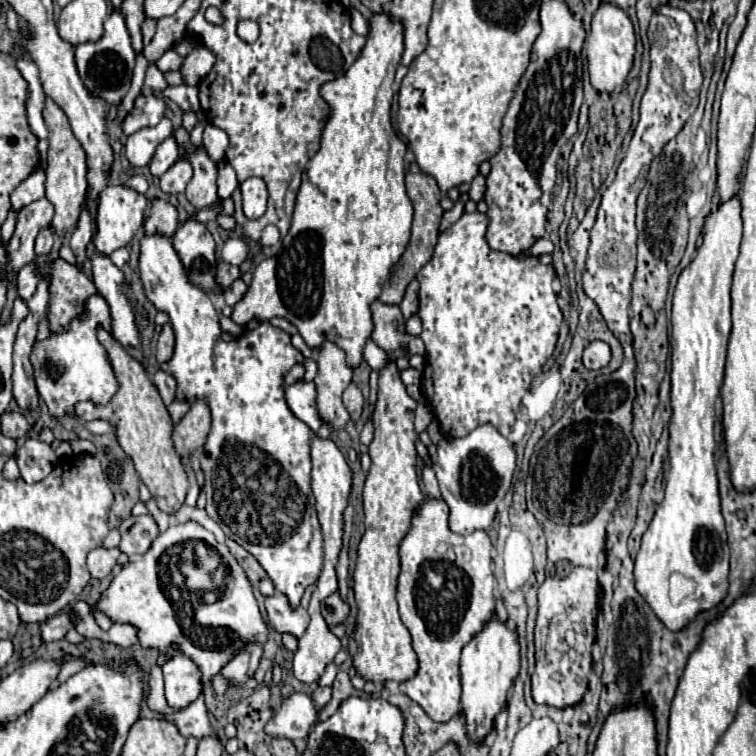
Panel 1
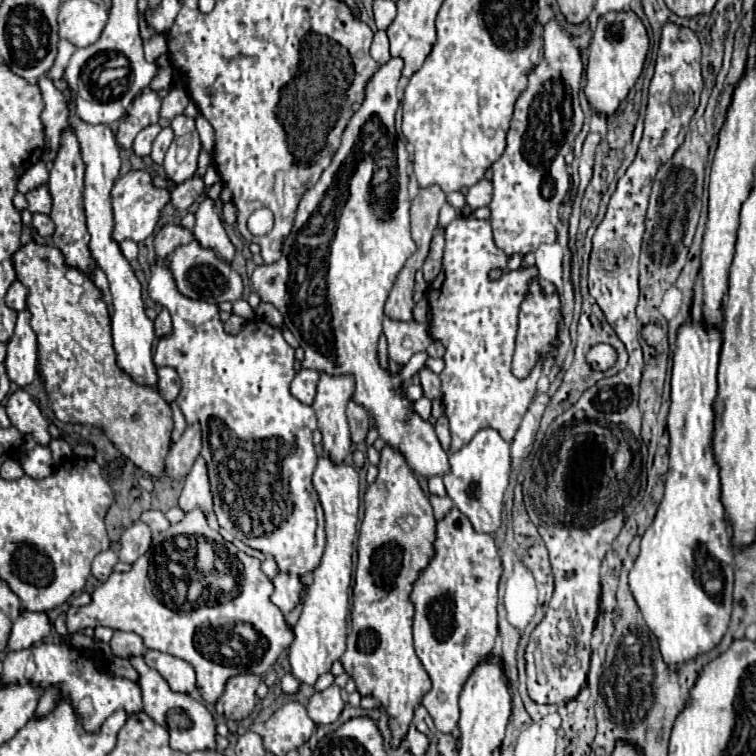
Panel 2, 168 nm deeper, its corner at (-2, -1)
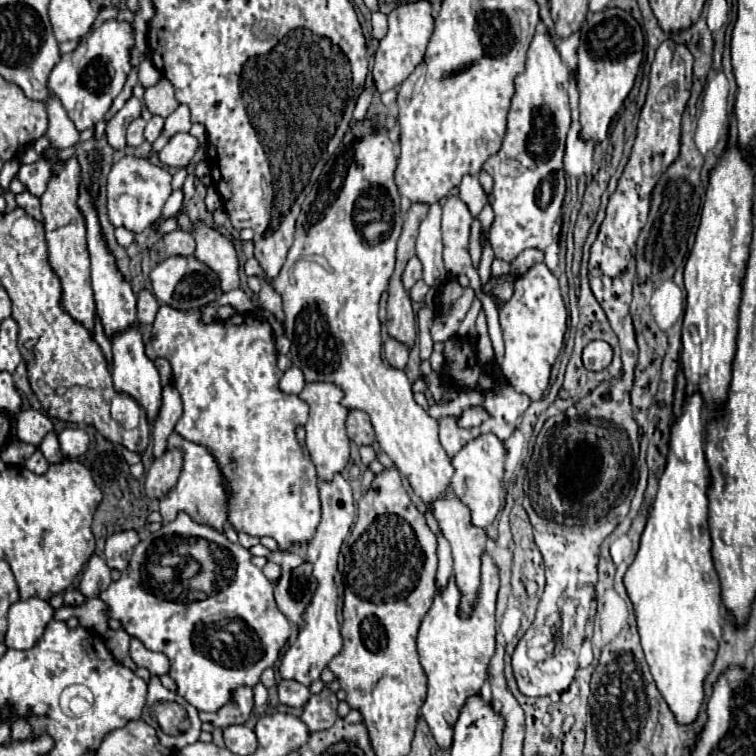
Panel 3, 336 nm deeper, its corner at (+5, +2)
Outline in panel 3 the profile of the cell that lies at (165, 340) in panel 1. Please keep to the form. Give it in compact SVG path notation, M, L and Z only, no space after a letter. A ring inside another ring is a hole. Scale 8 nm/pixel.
M143 290L143 292L137 296L137 320L139 320L141 324L153 324L157 310L159 310L157 298L155 298L149 290Z

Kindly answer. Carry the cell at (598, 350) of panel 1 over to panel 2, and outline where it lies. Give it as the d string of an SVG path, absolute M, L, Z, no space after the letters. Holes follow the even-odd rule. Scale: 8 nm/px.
M600 343L600 345L594 345L588 351L586 361L590 363L590 367L594 371L606 371L616 363L616 351L614 351L614 347L610 347L606 343Z

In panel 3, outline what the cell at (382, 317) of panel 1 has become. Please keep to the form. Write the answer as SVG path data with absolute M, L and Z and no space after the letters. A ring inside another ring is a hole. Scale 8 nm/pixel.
M387 338L383 344L383 352L393 368L405 368L407 358L409 358L409 348L403 342L395 338Z

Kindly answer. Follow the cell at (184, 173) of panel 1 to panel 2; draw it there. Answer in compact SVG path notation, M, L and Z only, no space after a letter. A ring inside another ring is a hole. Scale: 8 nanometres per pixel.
M180 115L172 121L170 127L174 131L174 141L166 151L162 167L168 179L172 179L174 183L184 183L196 171L198 153L200 153L200 137L194 127L194 119L190 117Z

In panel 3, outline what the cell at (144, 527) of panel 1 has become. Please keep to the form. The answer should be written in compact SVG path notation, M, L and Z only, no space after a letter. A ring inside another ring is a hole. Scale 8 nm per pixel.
M135 530L117 532L117 534L107 538L103 556L111 568L123 570L123 568L127 568L137 544L139 544L139 534Z

